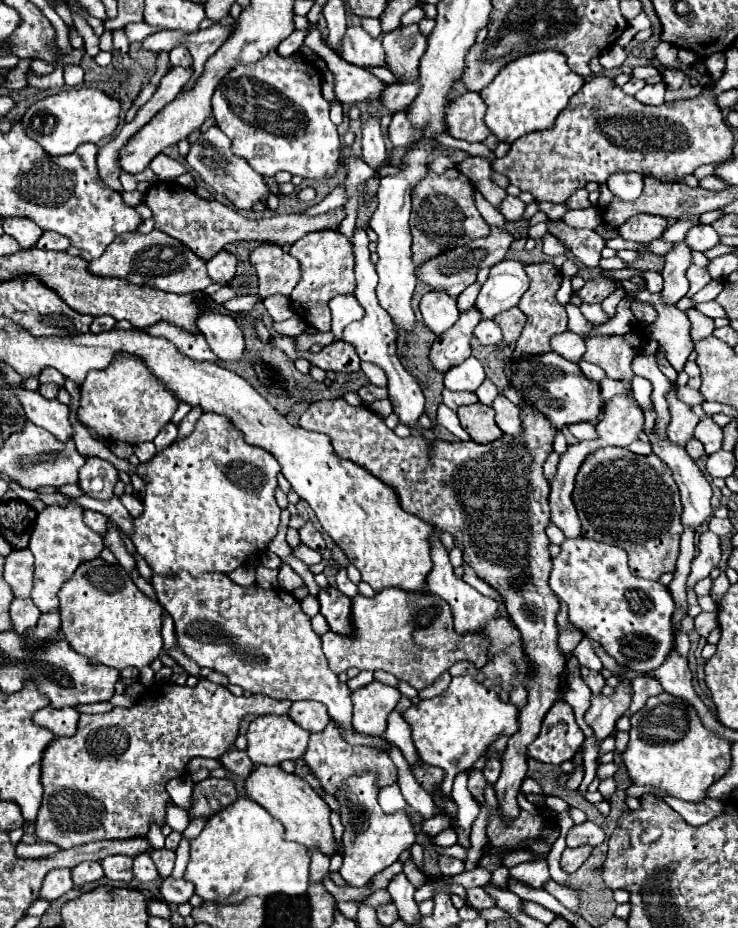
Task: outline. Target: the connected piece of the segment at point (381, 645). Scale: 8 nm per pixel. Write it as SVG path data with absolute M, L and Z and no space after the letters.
M386 588L384 592L378 592L372 598L364 598L358 594L352 598L352 624L354 626L350 636L336 634L332 630L322 636L322 648L328 658L328 666L336 674L346 672L352 666L358 670L386 670L392 672L396 678L406 680L412 688L422 690L460 660L472 662L476 670L480 670L486 660L484 648L488 648L488 644L484 644L484 636L458 636L452 626L450 606L434 594L420 596L414 592L400 592L398 588Z

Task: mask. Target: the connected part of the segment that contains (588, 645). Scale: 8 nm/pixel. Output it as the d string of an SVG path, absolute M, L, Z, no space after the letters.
M584 638L584 640L582 640L578 646L576 646L574 654L576 654L578 662L580 662L582 666L590 668L590 670L600 672L600 670L604 668L604 666L602 666L602 662L600 662L600 658L596 656L596 652L594 652L594 648L592 648L592 642L590 642L588 638Z

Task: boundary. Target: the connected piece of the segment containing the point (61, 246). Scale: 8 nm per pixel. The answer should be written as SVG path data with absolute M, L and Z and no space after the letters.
M46 230L46 232L40 236L36 248L40 248L40 250L62 250L62 252L64 252L64 250L70 248L70 240L68 240L66 236L60 236L58 232Z

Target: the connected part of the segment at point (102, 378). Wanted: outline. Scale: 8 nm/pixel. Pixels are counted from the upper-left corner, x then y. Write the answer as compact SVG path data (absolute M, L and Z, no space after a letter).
M118 352L108 368L92 370L82 382L78 418L108 442L140 444L156 438L178 410L178 404L180 400L156 380L140 356Z

